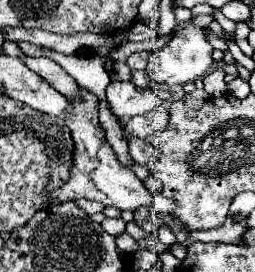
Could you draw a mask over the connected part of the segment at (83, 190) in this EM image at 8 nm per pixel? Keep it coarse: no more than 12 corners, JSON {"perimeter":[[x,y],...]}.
{"perimeter":[[81,90],[67,126],[71,178],[53,200],[87,198],[119,210],[155,196],[103,140],[97,98]]}

